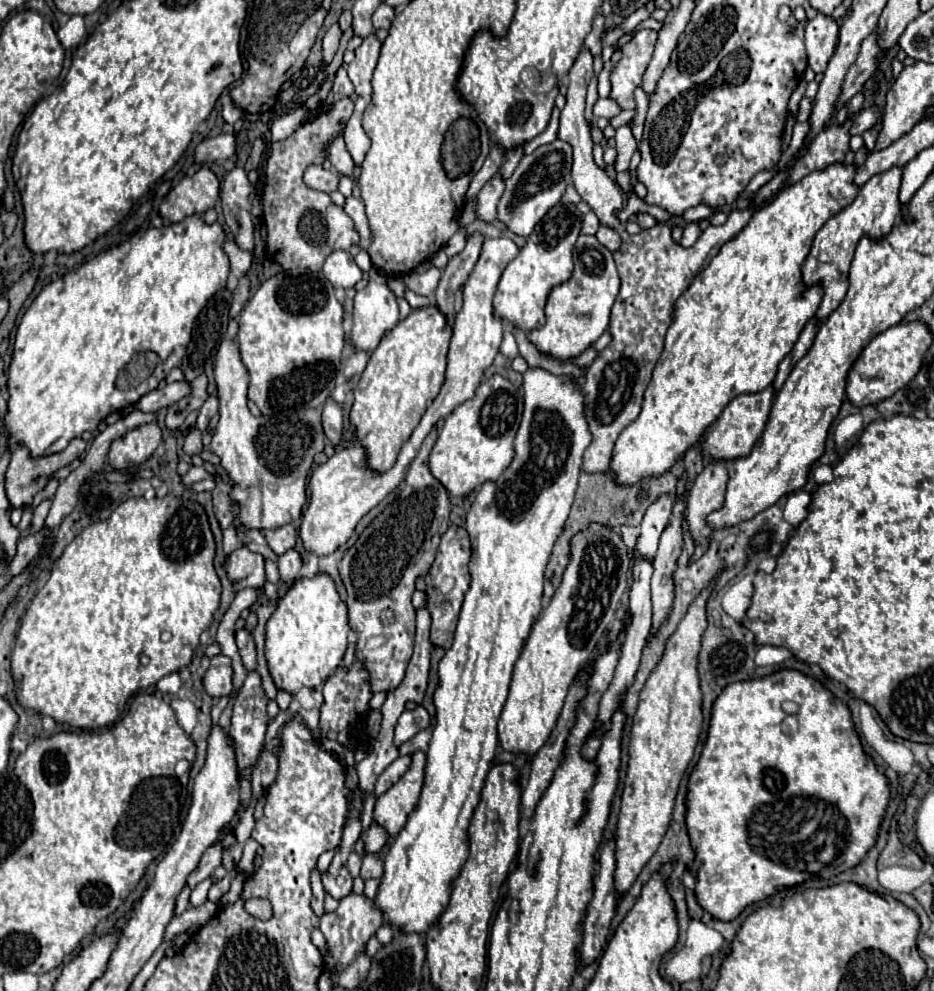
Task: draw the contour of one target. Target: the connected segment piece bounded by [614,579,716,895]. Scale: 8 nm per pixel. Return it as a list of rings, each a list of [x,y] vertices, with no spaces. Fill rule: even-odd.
[[[712,579],[702,593],[688,607],[686,617],[678,623],[674,635],[668,639],[662,659],[650,673],[644,689],[640,691],[640,703],[632,719],[630,745],[628,745],[628,771],[622,789],[622,805],[618,815],[618,839],[616,839],[616,891],[626,893],[636,881],[642,867],[656,853],[668,823],[672,819],[674,799],[680,781],[688,769],[690,759],[702,731],[702,691],[698,681],[698,649],[702,645],[702,633],[708,627],[706,603],[714,591],[716,579]]]

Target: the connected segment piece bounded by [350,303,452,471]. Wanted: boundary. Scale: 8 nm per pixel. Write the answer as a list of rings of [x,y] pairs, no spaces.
[[[436,303],[428,307],[414,309],[406,319],[400,319],[394,329],[390,329],[380,345],[372,351],[364,373],[360,375],[354,389],[354,405],[350,411],[350,421],[356,427],[358,441],[368,449],[368,465],[376,471],[386,471],[396,463],[396,455],[402,443],[410,437],[414,427],[420,423],[424,411],[442,389],[442,381],[446,379],[446,353],[450,347],[452,325],[448,317],[438,309]]]

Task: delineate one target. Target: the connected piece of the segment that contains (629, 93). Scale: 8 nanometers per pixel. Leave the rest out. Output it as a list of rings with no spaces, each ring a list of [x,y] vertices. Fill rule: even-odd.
[[[640,29],[636,35],[622,47],[622,57],[610,73],[612,93],[610,97],[618,101],[622,109],[634,109],[634,89],[640,85],[642,73],[646,71],[648,61],[652,59],[656,45],[656,31]]]

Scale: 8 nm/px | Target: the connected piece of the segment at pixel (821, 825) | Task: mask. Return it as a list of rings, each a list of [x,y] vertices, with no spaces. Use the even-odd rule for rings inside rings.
[[[782,669],[782,671],[768,675],[768,677],[762,677],[762,679],[728,685],[722,691],[722,695],[718,697],[718,701],[714,701],[708,739],[706,739],[704,751],[702,751],[696,767],[698,767],[698,777],[696,777],[696,769],[694,769],[690,775],[690,781],[688,781],[688,797],[686,797],[686,807],[688,807],[686,825],[688,825],[690,839],[692,839],[692,847],[696,851],[696,859],[694,859],[696,899],[704,911],[708,911],[714,919],[720,919],[720,921],[736,919],[744,911],[746,905],[764,901],[766,897],[774,895],[782,887],[792,887],[792,885],[804,883],[808,879],[808,875],[830,879],[846,869],[856,867],[866,857],[866,853],[876,845],[878,827],[880,827],[880,823],[886,815],[888,803],[890,803],[888,777],[884,773],[880,773],[878,767],[874,765],[874,761],[868,759],[868,755],[864,753],[848,705],[842,703],[838,697],[834,697],[816,679],[812,679],[800,671],[794,671],[794,669]],[[784,701],[796,701],[800,705],[800,713],[796,715],[798,717],[798,731],[792,735],[786,735],[780,729],[780,723],[784,721],[784,711],[780,705]]]

